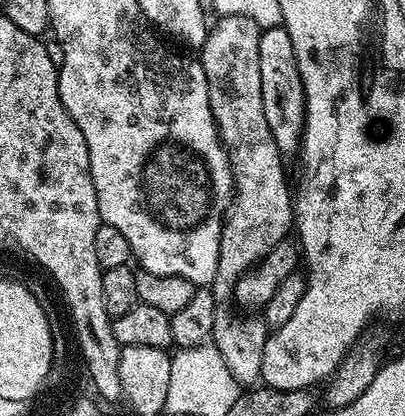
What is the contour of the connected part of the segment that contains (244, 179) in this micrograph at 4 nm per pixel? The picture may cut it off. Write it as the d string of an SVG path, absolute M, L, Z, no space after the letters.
M220 17L209 28L206 43L198 51L200 66L206 71L210 111L216 120L216 130L220 133L220 142L228 152L228 162L232 168L232 183L234 192L232 202L224 215L224 226L220 232L218 247L218 271L210 286L217 308L214 327L212 328L211 344L226 359L226 367L230 367L230 375L241 387L252 387L261 380L262 351L266 347L266 339L270 335L268 324L263 316L244 315L235 317L230 310L224 309L224 304L233 300L236 291L236 281L262 260L280 241L285 240L293 232L294 193L288 190L288 177L284 174L284 161L280 149L274 143L274 135L270 131L270 123L266 123L266 111L262 107L262 71L258 71L258 43L261 29L245 17Z

